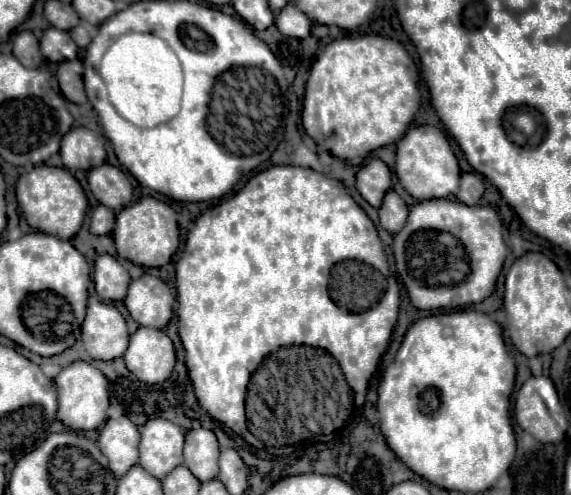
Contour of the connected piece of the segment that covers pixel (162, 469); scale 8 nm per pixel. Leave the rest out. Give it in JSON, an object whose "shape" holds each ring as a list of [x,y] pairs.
{"shape":[[[148,419],[144,427],[140,427],[140,461],[152,477],[164,479],[174,467],[182,465],[182,445],[184,433],[172,421],[166,419]]]}

